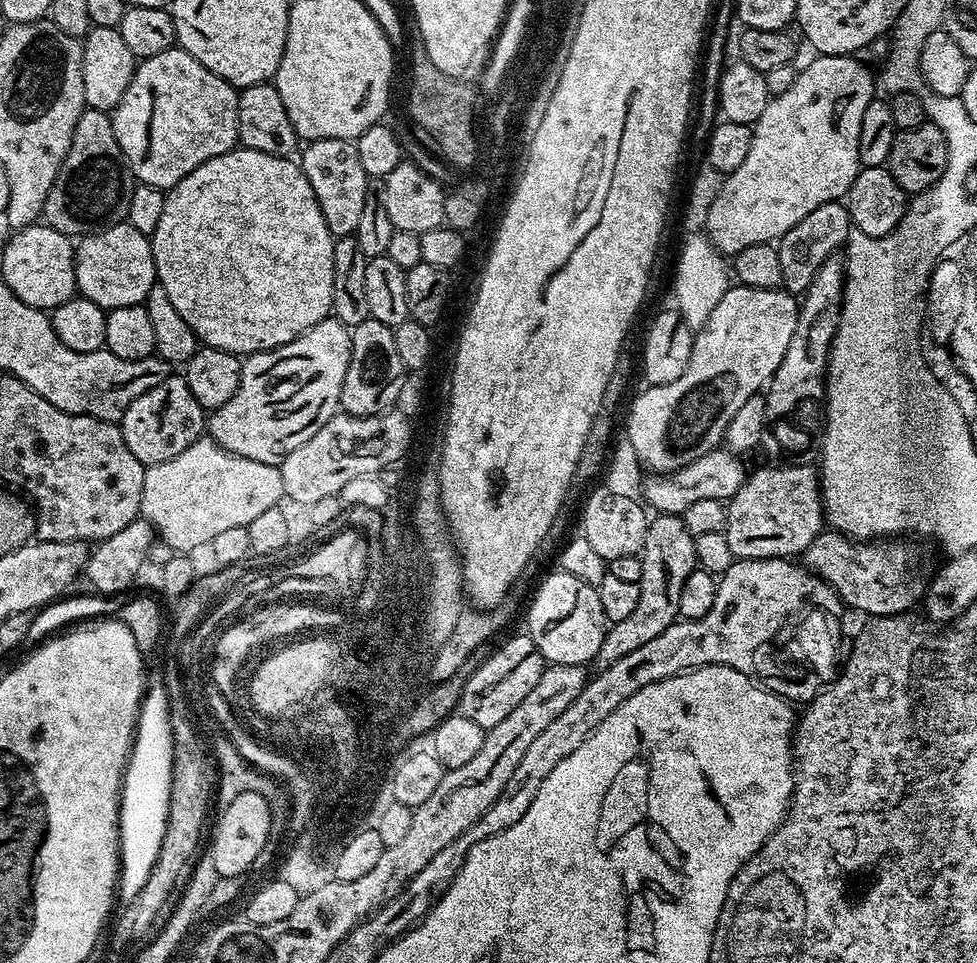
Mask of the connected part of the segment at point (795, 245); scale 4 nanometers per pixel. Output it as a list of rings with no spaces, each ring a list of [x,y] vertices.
[[[835,200],[818,206],[818,210],[810,210],[810,214],[806,214],[806,218],[798,222],[798,226],[791,228],[778,241],[778,262],[782,266],[780,283],[784,291],[803,294],[810,282],[814,282],[818,266],[822,266],[822,262],[837,255],[847,245],[852,231],[852,219],[848,213],[847,203]]]

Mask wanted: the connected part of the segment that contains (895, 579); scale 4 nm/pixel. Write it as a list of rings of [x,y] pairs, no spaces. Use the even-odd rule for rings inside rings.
[[[824,530],[821,531],[819,535],[816,536],[814,542],[807,547],[806,551],[802,553],[802,560],[805,564],[805,567],[808,568],[809,571],[815,572],[817,576],[823,578],[840,596],[841,601],[848,607],[848,605],[860,612],[866,613],[866,616],[875,618],[878,616],[896,616],[903,615],[908,611],[912,610],[912,606],[914,602],[916,603],[923,597],[923,594],[926,590],[926,576],[923,576],[926,570],[926,562],[924,560],[923,552],[916,546],[912,546],[910,544],[906,544],[904,542],[898,542],[899,540],[858,540],[852,539],[851,537],[845,536],[841,532],[837,532],[835,530]]]

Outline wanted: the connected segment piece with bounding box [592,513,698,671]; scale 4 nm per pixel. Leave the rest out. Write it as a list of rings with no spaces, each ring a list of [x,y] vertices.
[[[659,513],[649,521],[644,546],[640,551],[642,578],[638,583],[638,606],[628,618],[612,624],[605,631],[602,646],[592,662],[597,671],[613,665],[631,651],[638,650],[639,646],[644,646],[658,637],[666,627],[679,619],[679,595],[682,594],[683,583],[698,566],[694,554],[694,540],[695,537],[686,530],[681,515]]]

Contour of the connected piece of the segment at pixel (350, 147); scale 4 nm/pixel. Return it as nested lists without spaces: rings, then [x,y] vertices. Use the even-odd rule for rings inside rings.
[[[322,138],[307,141],[303,148],[299,153],[298,163],[302,174],[306,174],[306,182],[310,182],[314,189],[314,198],[318,198],[318,206],[322,206],[322,218],[326,218],[330,234],[333,238],[353,235],[358,230],[362,205],[366,202],[366,194],[370,187],[370,178],[366,170],[362,170],[355,143],[342,138]]]

